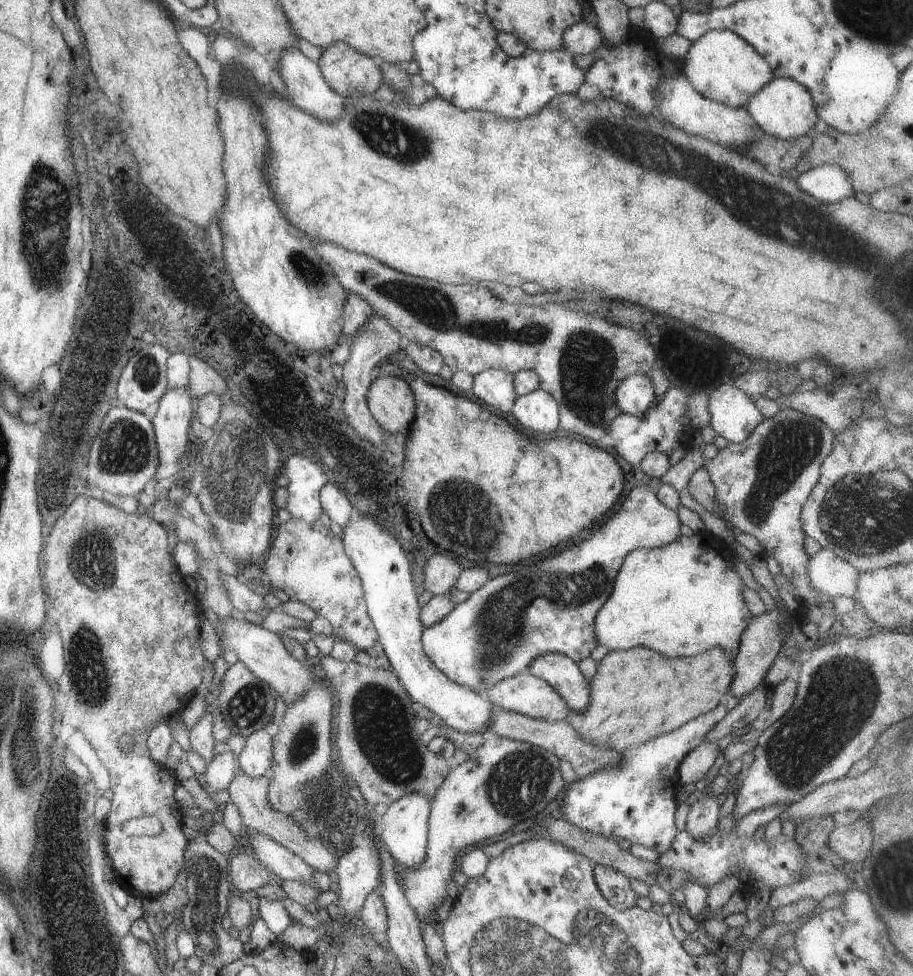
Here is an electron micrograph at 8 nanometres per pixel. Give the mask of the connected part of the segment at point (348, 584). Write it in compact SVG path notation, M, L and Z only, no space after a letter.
M293 517L288 519L279 523L275 540L271 540L271 547L267 548L266 582L283 598L303 602L317 616L328 620L334 639L348 642L357 650L371 648L378 638L366 613L361 579L343 552L341 539L319 520L306 523Z

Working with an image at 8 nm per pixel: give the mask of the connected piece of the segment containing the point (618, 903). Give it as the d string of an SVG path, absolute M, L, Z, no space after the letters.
M594 865L593 880L601 896L615 910L622 911L636 904L637 894L630 887L630 879L614 868Z

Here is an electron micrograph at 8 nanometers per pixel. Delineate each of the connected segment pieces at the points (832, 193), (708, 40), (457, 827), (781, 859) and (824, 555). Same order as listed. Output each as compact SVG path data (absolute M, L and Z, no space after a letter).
M836 164L814 166L802 172L796 183L799 190L824 203L852 196L855 191L847 173Z
M706 30L691 40L689 51L683 57L681 72L702 97L736 109L748 100L774 76L768 62L740 36L730 30Z
M488 734L485 742L467 760L458 765L452 764L451 770L430 800L425 858L418 865L398 870L401 892L412 908L420 930L429 920L435 919L436 910L447 895L445 886L449 880L453 880L453 872L457 870L457 862L463 852L471 849L477 842L503 834L509 829L520 828L528 821L545 815L555 805L565 787L559 772L558 758L551 751L499 735Z
M734 828L729 833L714 830L704 839L694 839L687 831L676 832L669 848L658 857L656 864L662 867L688 872L694 882L708 889L729 875L738 876L741 869L750 870L755 880L775 889L788 885L802 874L804 854L794 840L785 840L780 834L772 843L766 843L760 832L751 837L739 837Z
M820 549L807 561L806 573L811 589L828 597L849 596L856 591L858 570L832 550Z

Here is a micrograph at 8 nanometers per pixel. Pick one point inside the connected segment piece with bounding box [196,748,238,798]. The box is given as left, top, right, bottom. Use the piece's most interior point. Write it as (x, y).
(220, 770)

